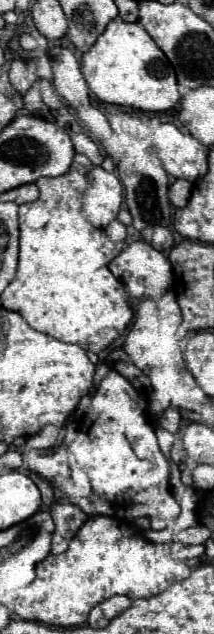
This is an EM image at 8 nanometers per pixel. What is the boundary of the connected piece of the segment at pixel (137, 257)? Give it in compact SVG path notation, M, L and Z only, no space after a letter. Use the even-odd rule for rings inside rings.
M144 240L130 242L116 258L112 258L112 262L108 262L108 270L124 282L132 298L150 296L158 300L172 278L168 258Z

